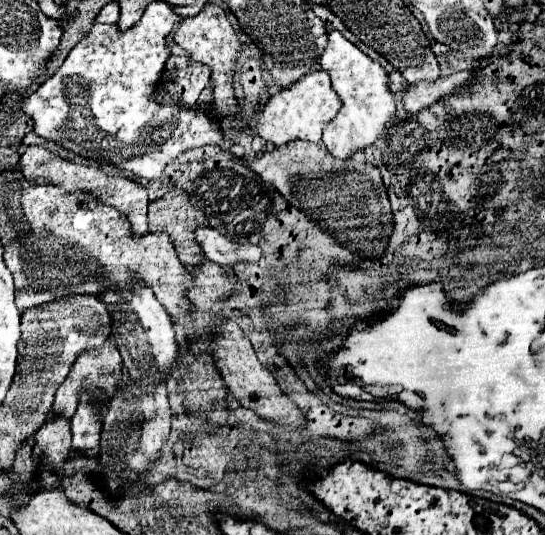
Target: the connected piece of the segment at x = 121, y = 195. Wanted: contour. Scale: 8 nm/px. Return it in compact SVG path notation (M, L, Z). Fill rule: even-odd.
M30 145L28 151L22 155L20 159L22 165L22 173L28 181L32 183L54 183L58 187L64 187L68 191L74 189L84 189L88 193L92 193L94 197L100 199L100 203L110 205L114 209L118 209L120 213L124 213L132 225L132 233L134 235L144 235L148 233L148 223L146 223L146 213L148 213L148 191L144 185L140 185L134 179L128 177L120 177L120 175L108 175L96 167L88 167L88 165L78 165L72 163L70 159L64 159L52 151L48 151L44 145Z

